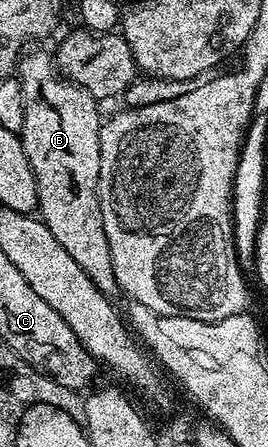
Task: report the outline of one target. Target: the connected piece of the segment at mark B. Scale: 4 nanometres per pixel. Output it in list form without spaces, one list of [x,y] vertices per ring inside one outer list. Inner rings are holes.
[[[33,51],[22,54],[19,59],[19,78],[23,89],[23,125],[20,129],[21,144],[27,153],[31,173],[35,173],[37,186],[37,211],[39,218],[51,229],[55,241],[71,253],[71,257],[91,281],[104,294],[110,297],[118,294],[115,269],[111,265],[111,245],[103,229],[103,213],[97,186],[99,185],[99,145],[101,144],[101,125],[103,115],[97,112],[98,100],[78,83],[66,79],[57,69],[52,54],[45,51]]]

